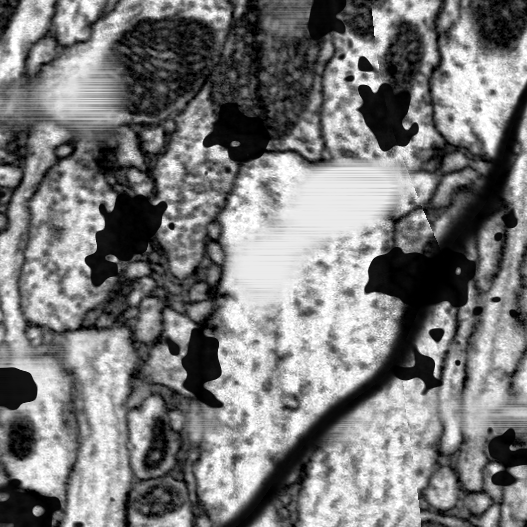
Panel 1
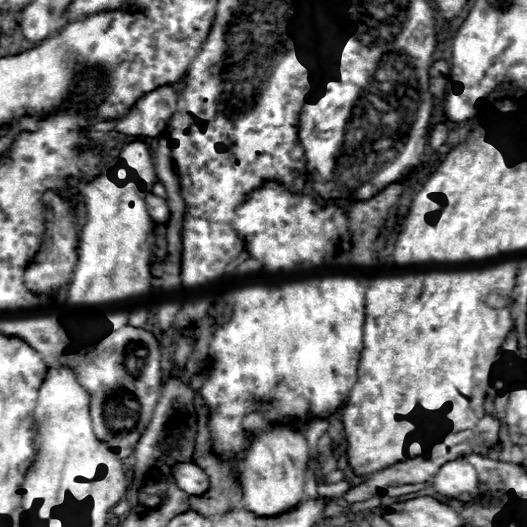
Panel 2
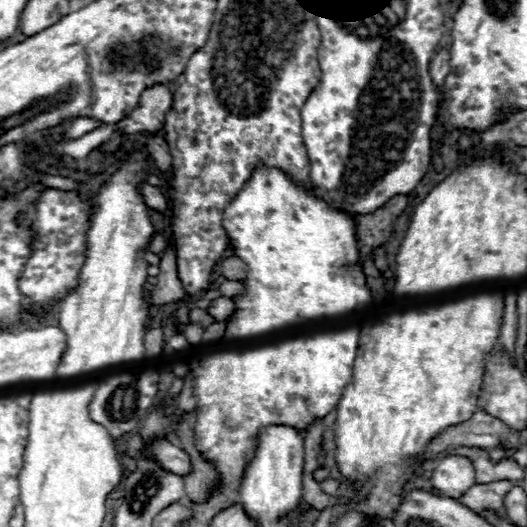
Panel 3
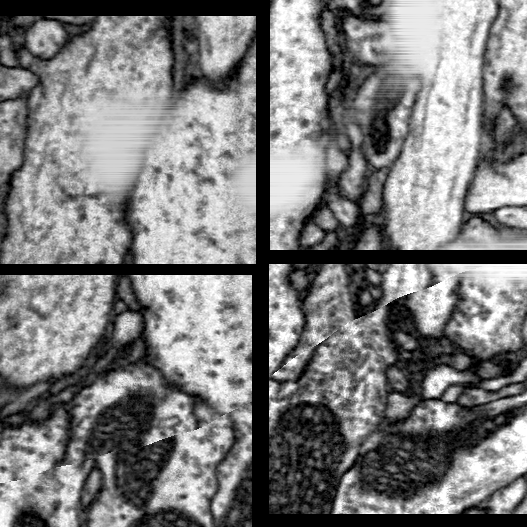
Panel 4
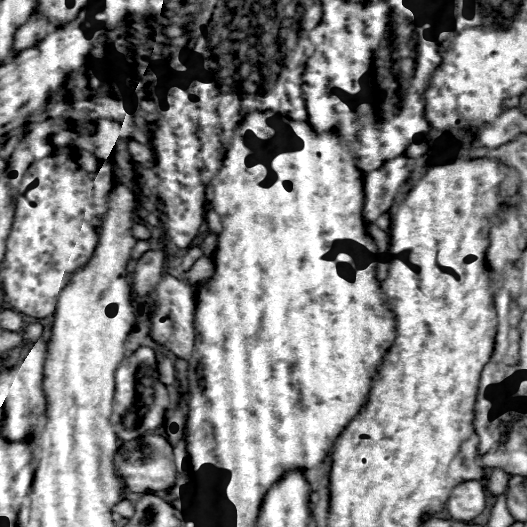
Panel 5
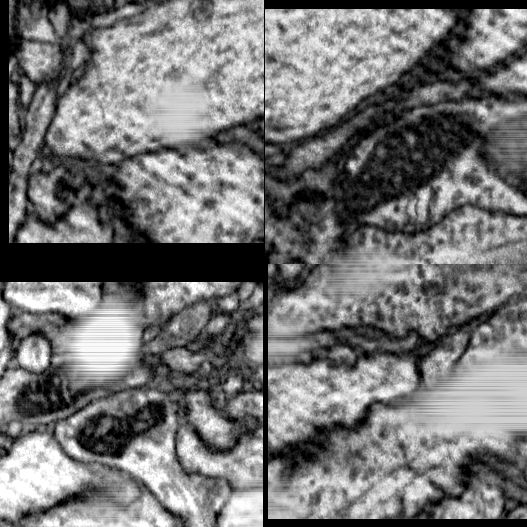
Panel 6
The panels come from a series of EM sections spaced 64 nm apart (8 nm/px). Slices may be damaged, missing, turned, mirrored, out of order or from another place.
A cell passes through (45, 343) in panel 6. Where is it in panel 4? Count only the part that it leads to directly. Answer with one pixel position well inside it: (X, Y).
(375, 43)

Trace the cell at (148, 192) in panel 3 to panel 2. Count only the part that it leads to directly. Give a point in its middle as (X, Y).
(158, 208)

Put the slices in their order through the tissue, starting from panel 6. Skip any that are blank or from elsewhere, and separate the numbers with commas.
6, 2, 3, 4, 5, 1

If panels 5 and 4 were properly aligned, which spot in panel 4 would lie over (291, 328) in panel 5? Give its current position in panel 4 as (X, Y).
(218, 209)

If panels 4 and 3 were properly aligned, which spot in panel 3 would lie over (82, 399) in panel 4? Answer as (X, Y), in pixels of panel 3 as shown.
(421, 169)

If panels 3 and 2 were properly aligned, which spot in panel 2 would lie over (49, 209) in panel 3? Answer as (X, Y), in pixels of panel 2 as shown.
(46, 198)

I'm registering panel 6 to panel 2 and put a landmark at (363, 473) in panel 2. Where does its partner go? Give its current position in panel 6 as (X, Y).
(42, 152)

